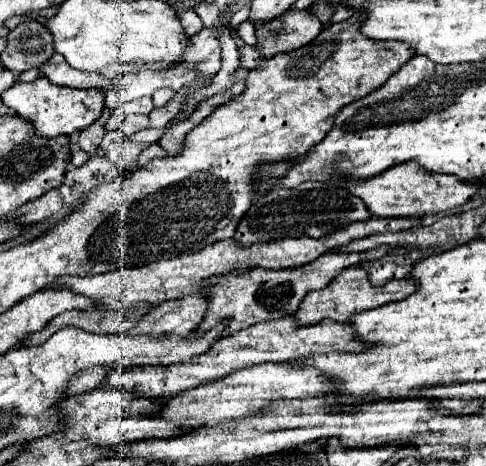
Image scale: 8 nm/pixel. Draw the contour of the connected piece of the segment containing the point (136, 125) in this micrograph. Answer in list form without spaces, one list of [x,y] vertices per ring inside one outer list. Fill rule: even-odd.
[[[131,114],[131,116],[125,118],[119,132],[125,134],[125,138],[131,138],[135,132],[141,132],[145,128],[149,128],[149,118],[143,116],[143,114]]]

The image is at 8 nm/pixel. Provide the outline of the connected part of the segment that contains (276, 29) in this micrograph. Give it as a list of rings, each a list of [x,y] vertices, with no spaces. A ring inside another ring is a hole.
[[[287,10],[281,18],[257,26],[257,50],[265,58],[273,58],[279,52],[297,50],[309,44],[321,32],[321,28],[321,22],[317,22],[317,18],[313,18],[313,14],[307,10]]]

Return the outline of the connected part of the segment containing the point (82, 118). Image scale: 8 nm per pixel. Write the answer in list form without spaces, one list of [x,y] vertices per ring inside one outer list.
[[[41,76],[35,82],[15,82],[9,90],[1,96],[3,104],[7,104],[11,110],[15,110],[17,116],[33,122],[37,136],[61,136],[71,134],[75,130],[83,130],[91,126],[105,106],[105,94],[101,90],[79,90],[79,88],[67,88],[51,84],[49,78]]]

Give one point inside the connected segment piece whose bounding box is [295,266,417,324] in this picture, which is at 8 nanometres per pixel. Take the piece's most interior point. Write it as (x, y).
(352, 292)

